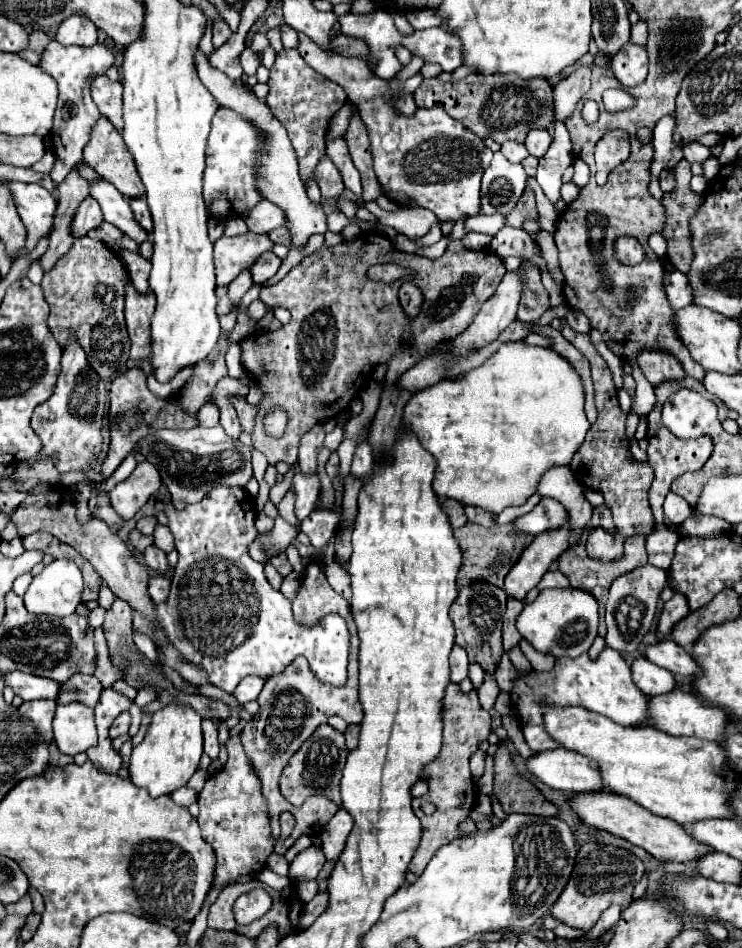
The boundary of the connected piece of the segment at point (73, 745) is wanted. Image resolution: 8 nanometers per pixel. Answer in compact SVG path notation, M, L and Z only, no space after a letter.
M83 703L57 705L53 719L55 743L61 753L77 755L97 745L97 729L93 721L93 709Z

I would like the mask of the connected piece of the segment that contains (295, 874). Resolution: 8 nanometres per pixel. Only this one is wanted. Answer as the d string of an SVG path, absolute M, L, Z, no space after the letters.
M311 845L309 849L301 851L293 863L289 865L289 879L293 883L299 881L311 881L319 875L319 871L325 865L325 855L321 855L321 845Z

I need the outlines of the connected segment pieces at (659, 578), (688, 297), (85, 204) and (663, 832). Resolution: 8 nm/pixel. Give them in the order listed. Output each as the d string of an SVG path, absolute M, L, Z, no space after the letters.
M647 563L645 567L639 567L639 569L631 571L629 575L623 575L613 581L613 585L609 589L609 599L605 605L605 623L607 623L605 643L609 647L613 647L619 653L633 653L639 647L639 643L643 641L643 637L649 631L651 621L655 617L659 593L667 585L665 577L667 577L667 573L663 569Z
M681 271L665 273L665 291L673 309L693 305L693 291L689 291L689 277Z
M87 197L75 211L73 223L71 223L71 235L73 237L85 237L87 231L99 227L103 221L103 213L99 203L92 197Z
M611 791L575 795L569 803L575 809L575 813L583 819L585 825L591 825L591 827L597 827L597 829L605 829L605 831L609 831L609 833L613 833L613 835L617 835L621 839L627 839L633 845L643 847L649 855L653 855L659 861L689 863L689 861L701 859L701 857L705 857L707 853L713 851L713 849L709 849L709 845L703 845L703 843L695 841L683 829L683 825L675 823L673 819L665 819L665 817L653 815L645 807L633 803L631 799L625 799L621 795L613 795Z

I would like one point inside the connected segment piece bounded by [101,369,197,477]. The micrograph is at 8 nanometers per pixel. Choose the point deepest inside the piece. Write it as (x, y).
(135, 412)

